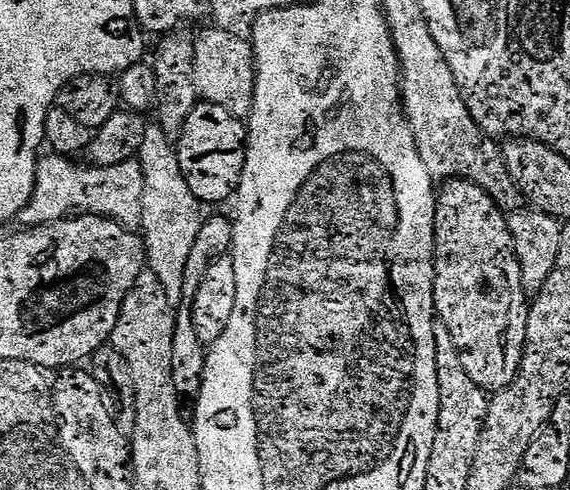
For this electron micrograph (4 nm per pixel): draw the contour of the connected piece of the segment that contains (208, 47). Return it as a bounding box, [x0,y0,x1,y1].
[194,28,257,117]

